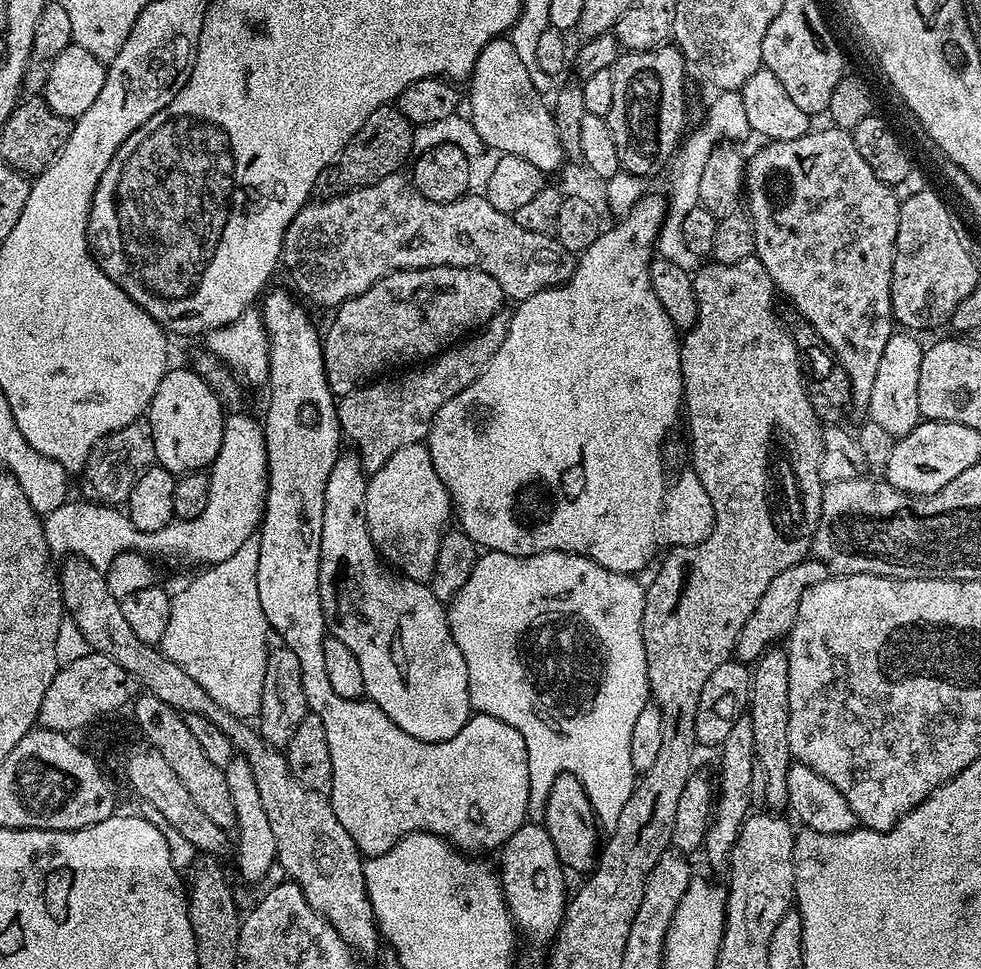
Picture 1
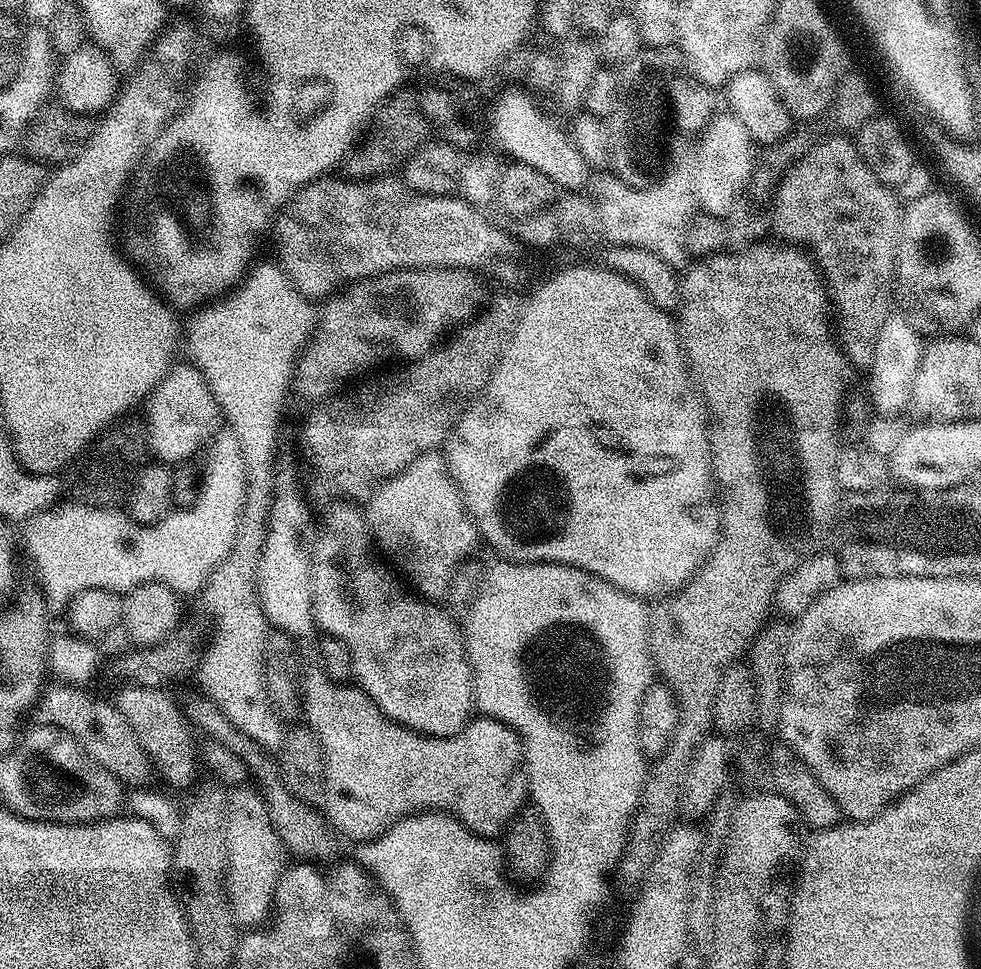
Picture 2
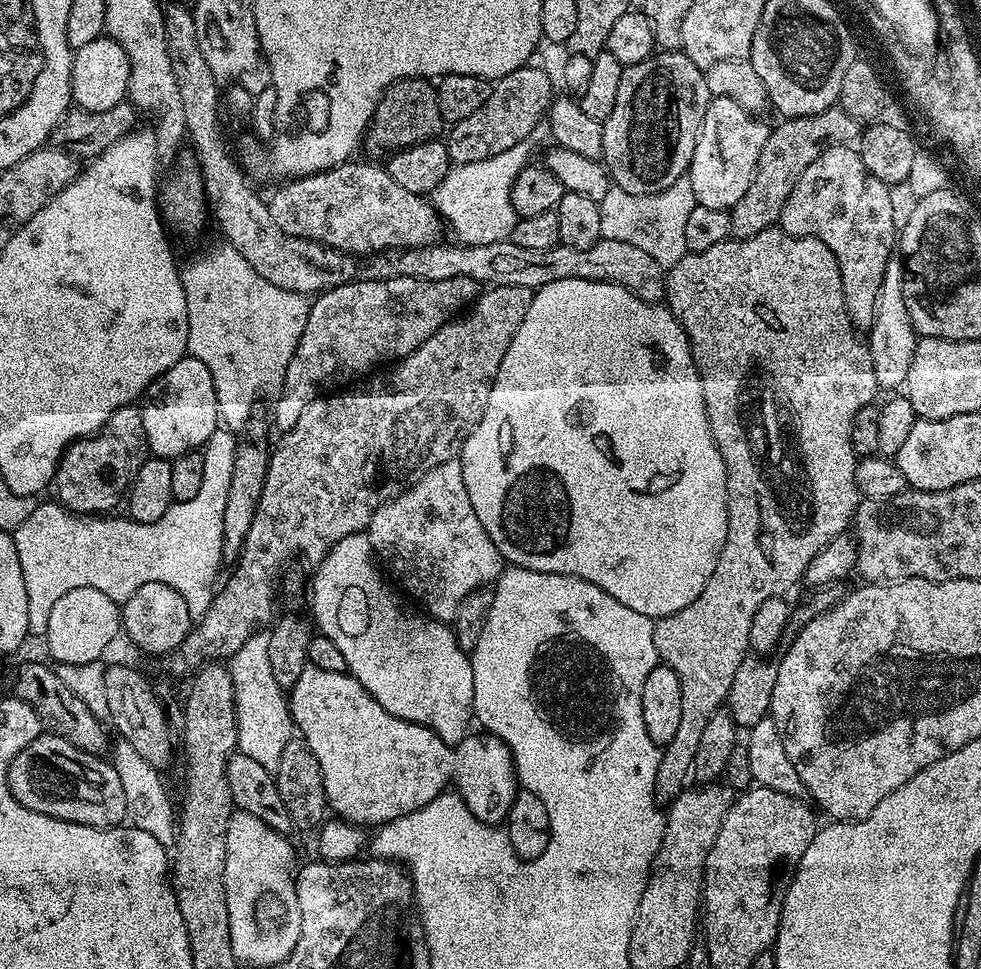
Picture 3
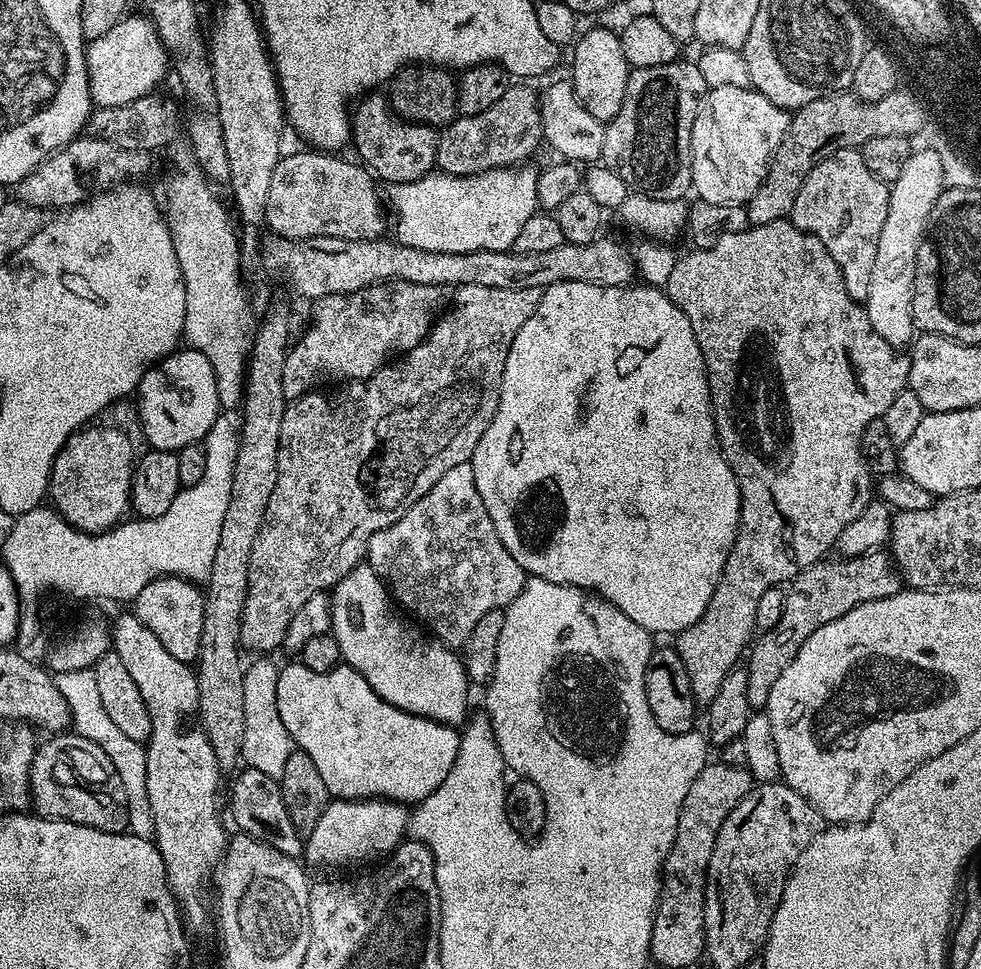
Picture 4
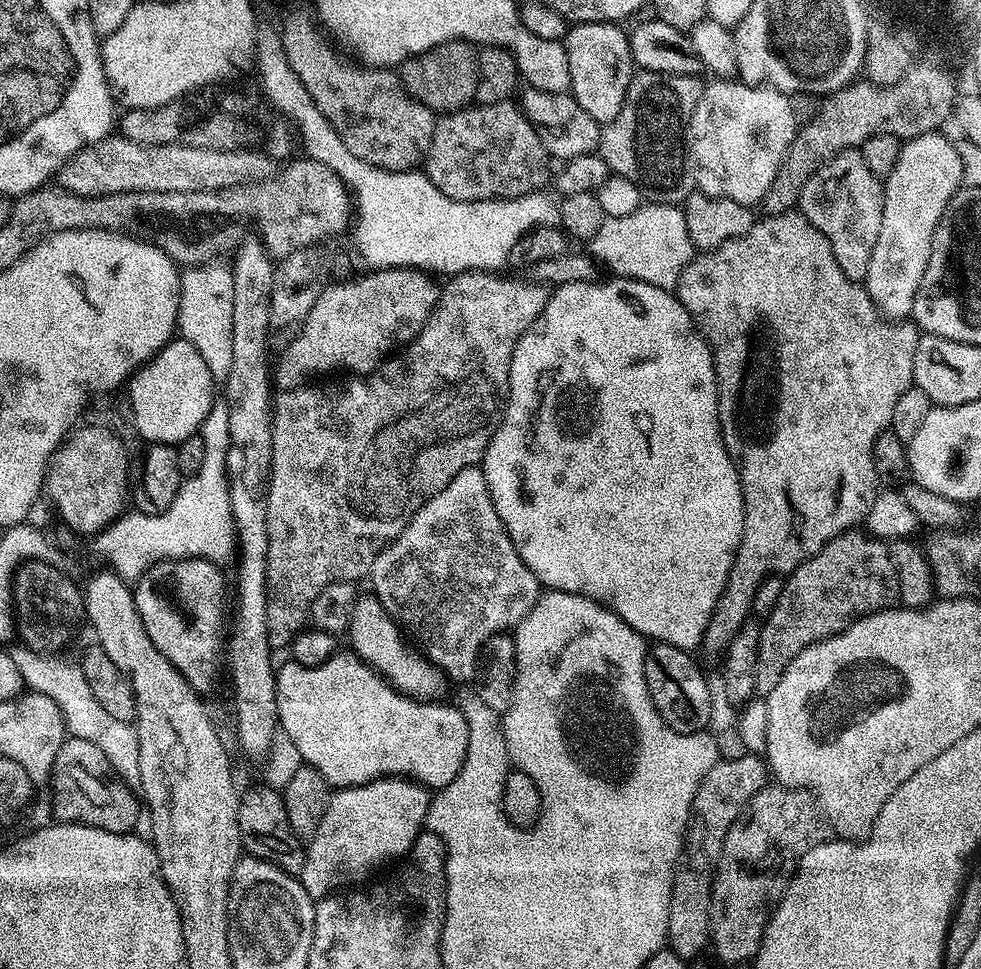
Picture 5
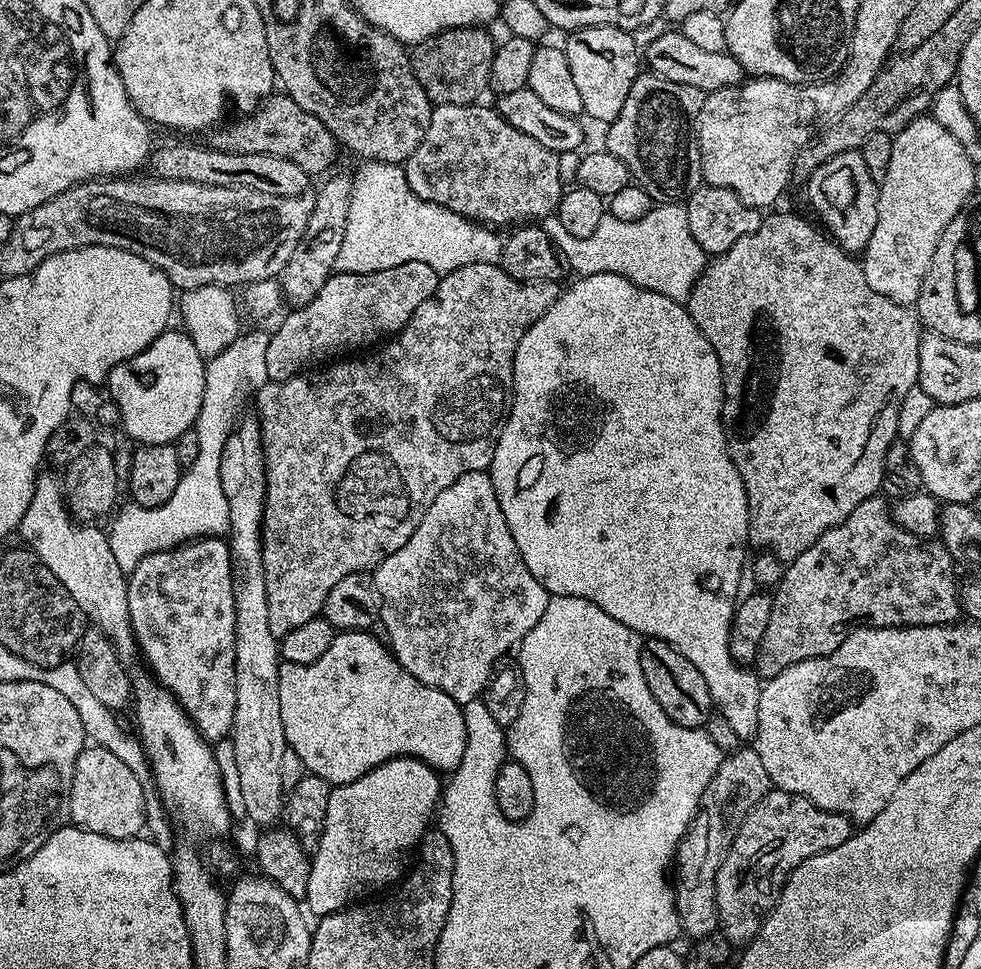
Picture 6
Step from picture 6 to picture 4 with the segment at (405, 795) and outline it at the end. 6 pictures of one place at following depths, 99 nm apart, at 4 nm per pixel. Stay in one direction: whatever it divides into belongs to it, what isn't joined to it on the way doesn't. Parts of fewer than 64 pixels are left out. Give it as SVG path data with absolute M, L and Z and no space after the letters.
M338 800L326 806L318 826L304 840L302 860L312 868L348 868L371 856L387 857L405 839L410 812L397 800Z

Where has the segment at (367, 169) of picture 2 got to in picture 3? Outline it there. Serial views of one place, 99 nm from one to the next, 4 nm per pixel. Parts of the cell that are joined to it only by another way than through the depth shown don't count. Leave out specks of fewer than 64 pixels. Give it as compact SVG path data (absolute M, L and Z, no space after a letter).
M406 76L402 80L395 80L377 102L372 121L362 137L362 148L363 151L383 157L385 154L398 152L401 148L437 139L445 124L446 121L438 110L438 98L433 81L418 76Z

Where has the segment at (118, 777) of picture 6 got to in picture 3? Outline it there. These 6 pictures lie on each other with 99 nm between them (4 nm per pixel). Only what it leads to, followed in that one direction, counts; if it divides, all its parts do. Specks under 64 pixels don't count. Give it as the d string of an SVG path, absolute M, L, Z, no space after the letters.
M41 734L12 760L6 787L26 810L89 828L114 828L126 820L122 778L107 759L90 754L55 734Z

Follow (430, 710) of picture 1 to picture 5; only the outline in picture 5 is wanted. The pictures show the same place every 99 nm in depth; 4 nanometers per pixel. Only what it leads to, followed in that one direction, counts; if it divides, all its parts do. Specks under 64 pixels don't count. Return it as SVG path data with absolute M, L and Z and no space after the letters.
M361 595L357 599L346 629L346 637L352 643L351 651L374 671L379 672L403 696L411 696L413 700L439 701L443 697L440 695L444 692L444 684L446 685L444 673L409 643L400 625L376 601L375 595L367 595Z

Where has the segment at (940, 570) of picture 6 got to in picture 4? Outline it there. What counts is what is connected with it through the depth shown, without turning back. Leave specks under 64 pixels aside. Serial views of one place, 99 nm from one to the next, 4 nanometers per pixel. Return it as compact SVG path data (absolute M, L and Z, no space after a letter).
M873 550L864 556L832 559L825 558L798 573L795 580L787 585L784 594L784 613L778 626L761 631L755 637L746 656L746 698L754 710L763 709L767 705L770 690L774 690L774 682L778 682L782 670L790 666L802 642L806 642L806 638L810 638L810 634L814 634L818 626L834 622L834 618L842 618L842 614L854 610L854 606L862 602L890 598L902 590L900 570L887 551Z

